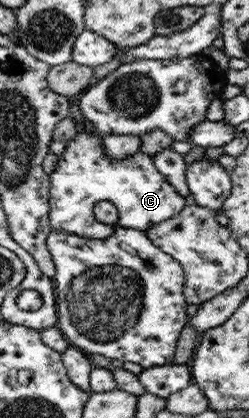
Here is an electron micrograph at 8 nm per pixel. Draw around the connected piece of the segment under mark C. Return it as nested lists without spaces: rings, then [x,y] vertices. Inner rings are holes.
[[[77,132],[75,138],[67,142],[65,152],[59,156],[58,165],[50,177],[50,225],[53,231],[65,231],[69,234],[85,238],[107,238],[115,232],[117,227],[137,229],[146,232],[153,225],[166,221],[180,213],[185,205],[185,197],[175,191],[175,187],[165,179],[163,173],[153,164],[152,157],[138,152],[131,158],[120,161],[110,161],[104,155],[103,136],[96,132]],[[99,201],[110,201],[119,210],[118,225],[99,223],[93,214],[93,207]]]

